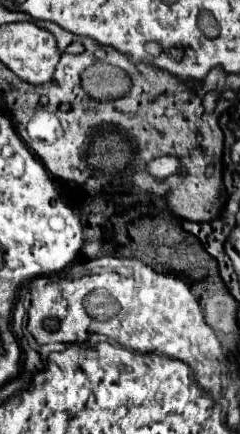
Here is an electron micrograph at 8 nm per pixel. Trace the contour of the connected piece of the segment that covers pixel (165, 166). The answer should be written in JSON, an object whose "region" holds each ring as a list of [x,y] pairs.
{"region":[[[163,154],[159,158],[153,158],[145,170],[153,176],[153,178],[167,178],[171,174],[175,174],[179,170],[179,158],[173,154]]]}

